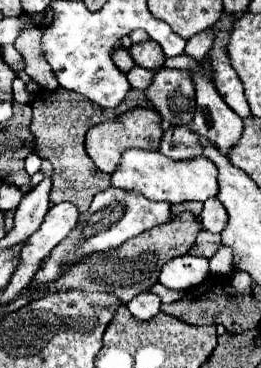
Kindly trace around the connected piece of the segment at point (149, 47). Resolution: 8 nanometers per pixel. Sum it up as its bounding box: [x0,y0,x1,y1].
[129,40,165,70]

